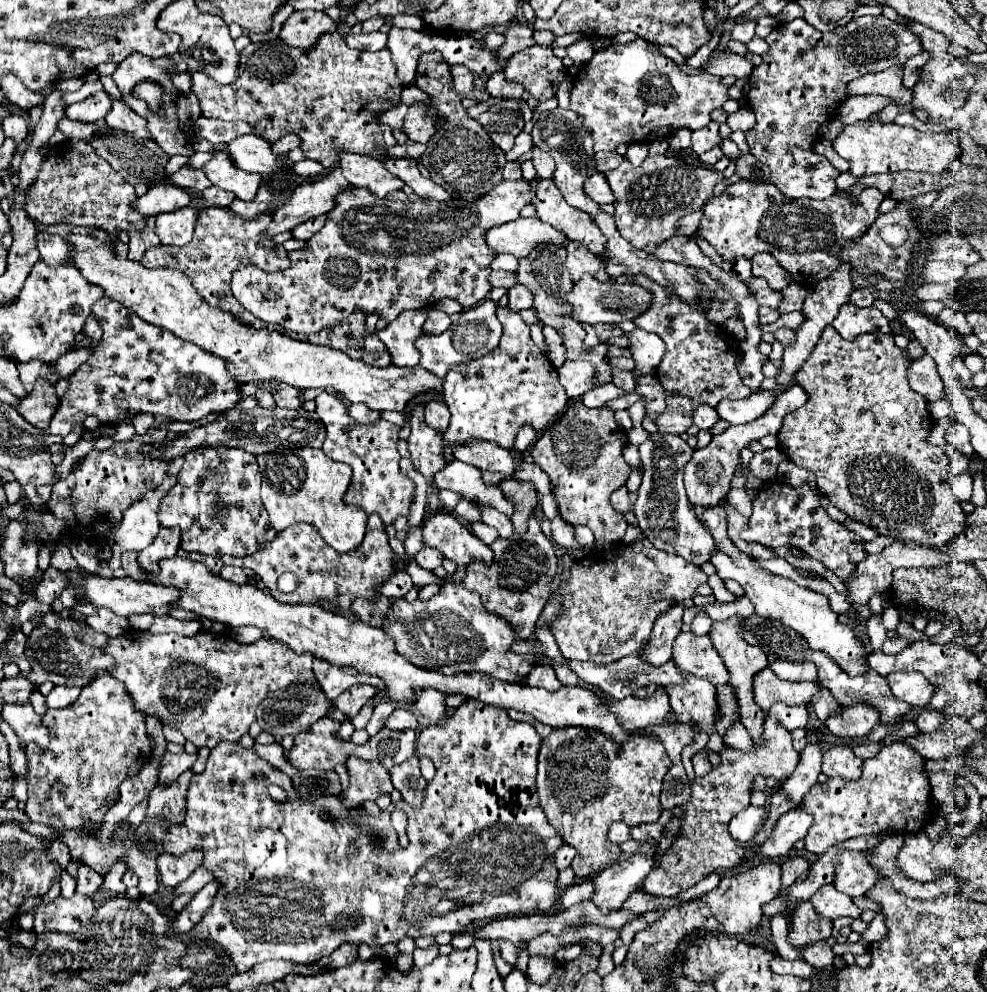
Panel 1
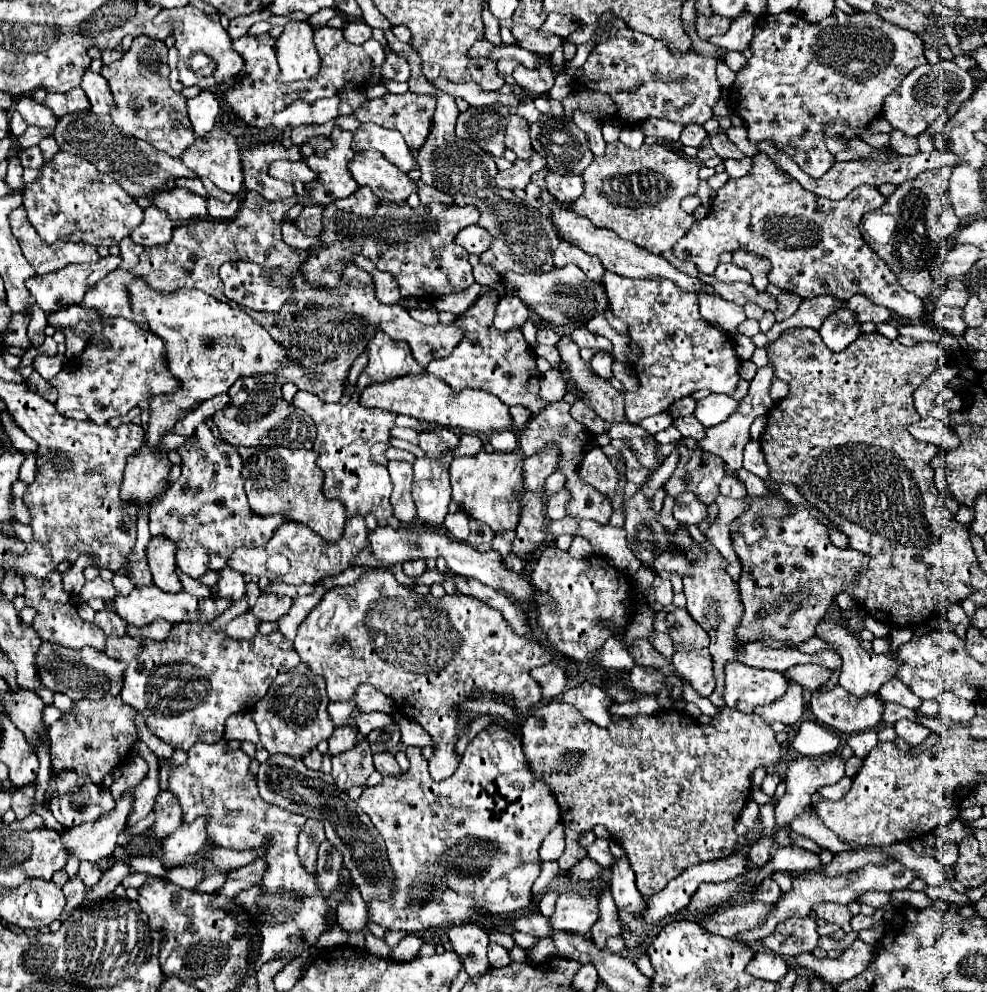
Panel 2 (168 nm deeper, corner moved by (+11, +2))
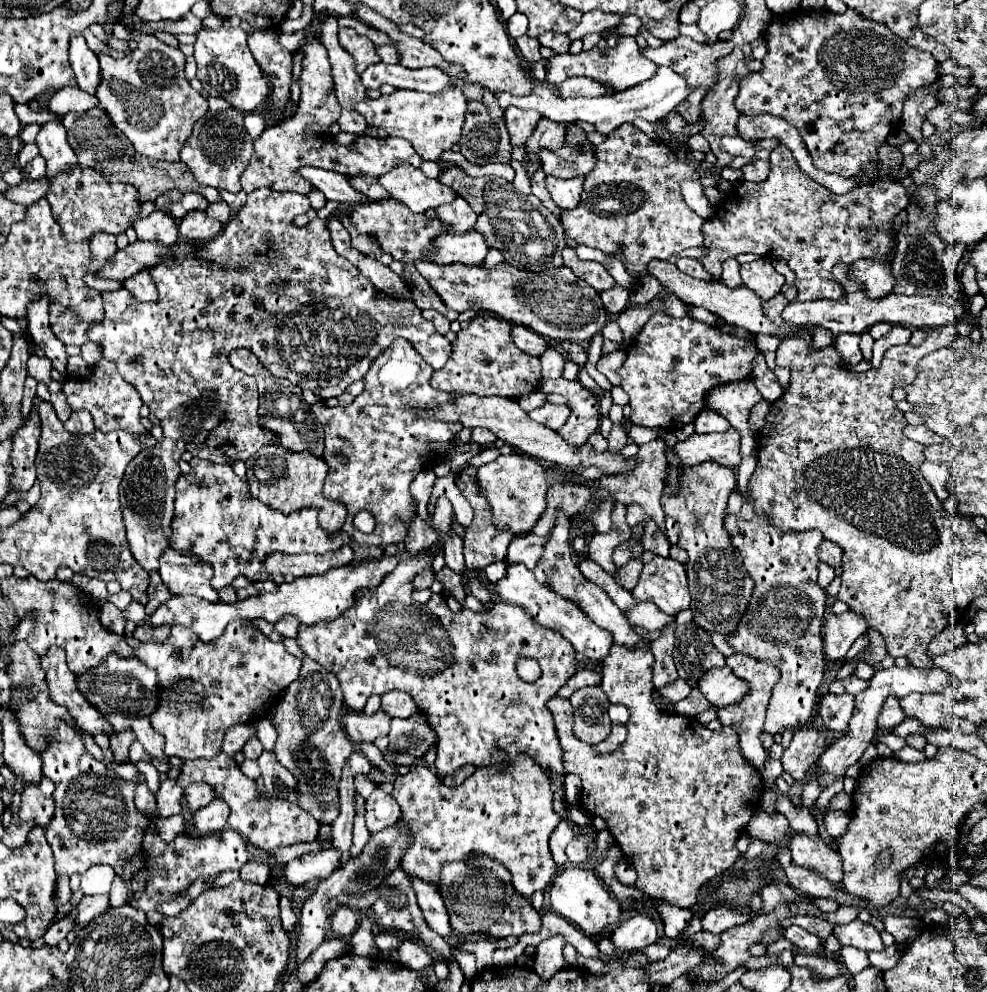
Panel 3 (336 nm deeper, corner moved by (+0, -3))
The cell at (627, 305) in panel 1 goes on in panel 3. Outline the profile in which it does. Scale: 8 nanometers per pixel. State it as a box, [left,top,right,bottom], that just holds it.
[416,261,608,343]

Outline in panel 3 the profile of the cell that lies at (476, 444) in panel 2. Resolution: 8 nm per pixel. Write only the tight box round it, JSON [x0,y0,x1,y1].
[472,427,496,449]

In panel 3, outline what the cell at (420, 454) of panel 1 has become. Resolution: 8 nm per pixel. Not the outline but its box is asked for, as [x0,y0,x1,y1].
[404,515,440,555]

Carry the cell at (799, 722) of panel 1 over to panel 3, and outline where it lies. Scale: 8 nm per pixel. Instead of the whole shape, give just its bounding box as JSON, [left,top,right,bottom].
[724,515,828,735]

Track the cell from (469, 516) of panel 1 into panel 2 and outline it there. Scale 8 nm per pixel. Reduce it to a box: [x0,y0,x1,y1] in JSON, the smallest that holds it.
[445,510,469,540]

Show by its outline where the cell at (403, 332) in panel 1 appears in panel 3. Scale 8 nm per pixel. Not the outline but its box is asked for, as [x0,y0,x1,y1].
[310,337,462,545]

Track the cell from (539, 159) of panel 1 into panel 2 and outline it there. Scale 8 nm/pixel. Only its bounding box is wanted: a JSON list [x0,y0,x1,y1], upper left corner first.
[505,110,531,158]

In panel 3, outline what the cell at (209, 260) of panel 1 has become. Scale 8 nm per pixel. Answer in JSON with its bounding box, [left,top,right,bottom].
[88,187,452,463]

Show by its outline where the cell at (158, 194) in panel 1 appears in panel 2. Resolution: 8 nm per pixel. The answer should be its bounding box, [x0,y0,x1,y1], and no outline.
[153,186,207,222]

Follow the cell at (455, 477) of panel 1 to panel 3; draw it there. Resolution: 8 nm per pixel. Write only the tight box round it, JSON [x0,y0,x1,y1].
[478,453,548,535]

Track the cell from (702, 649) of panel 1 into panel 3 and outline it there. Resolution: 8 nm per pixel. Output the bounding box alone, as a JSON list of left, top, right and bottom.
[698,667,750,707]

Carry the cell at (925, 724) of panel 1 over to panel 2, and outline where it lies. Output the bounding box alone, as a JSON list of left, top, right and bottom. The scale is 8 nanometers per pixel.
[895,718,931,746]

